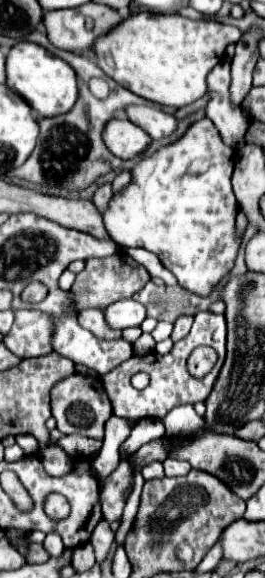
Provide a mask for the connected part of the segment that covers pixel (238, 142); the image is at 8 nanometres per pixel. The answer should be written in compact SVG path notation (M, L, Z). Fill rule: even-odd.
M230 61L218 63L208 73L208 103L206 103L206 115L214 121L218 127L224 143L230 147L242 147L244 145L244 133L246 133L246 119L240 107L236 107L230 101Z

